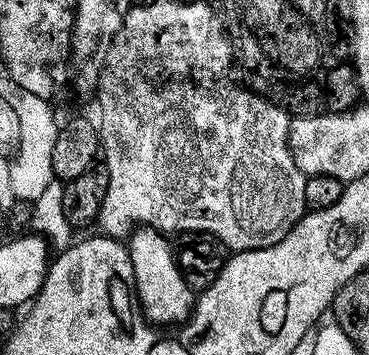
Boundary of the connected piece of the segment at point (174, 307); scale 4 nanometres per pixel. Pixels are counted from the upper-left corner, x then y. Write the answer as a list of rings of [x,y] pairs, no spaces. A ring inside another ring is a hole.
[[[138,226],[129,233],[127,247],[135,295],[145,319],[161,326],[177,326],[189,319],[195,303],[195,292],[179,270],[174,245],[165,240],[168,239],[156,228]]]

